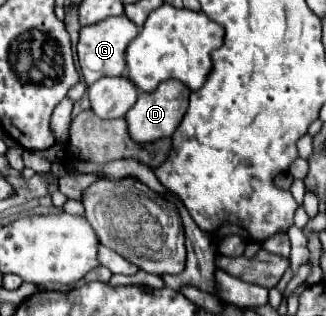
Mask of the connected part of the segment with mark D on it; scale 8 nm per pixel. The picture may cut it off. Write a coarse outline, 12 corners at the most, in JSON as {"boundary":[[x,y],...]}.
{"boundary":[[177,79],[141,93],[127,111],[137,143],[171,137],[189,87]]}

